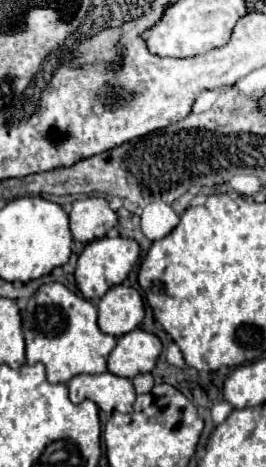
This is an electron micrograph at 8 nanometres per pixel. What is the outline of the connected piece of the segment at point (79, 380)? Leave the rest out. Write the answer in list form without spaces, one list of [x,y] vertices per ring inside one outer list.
[[[112,372],[78,374],[68,382],[68,388],[72,402],[82,402],[86,398],[94,400],[106,414],[112,414],[114,410],[132,412],[136,400],[132,380],[120,378]]]

